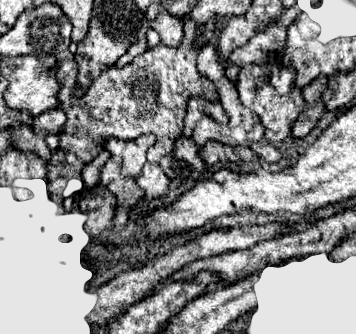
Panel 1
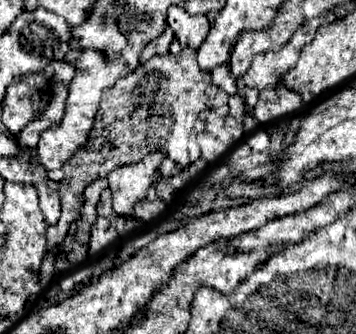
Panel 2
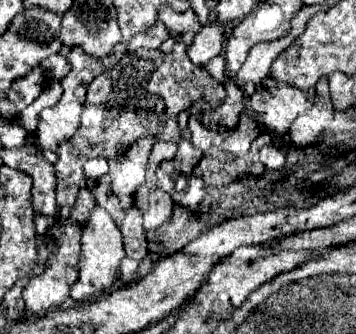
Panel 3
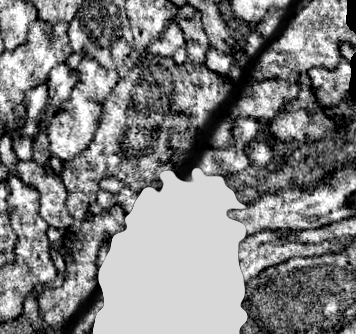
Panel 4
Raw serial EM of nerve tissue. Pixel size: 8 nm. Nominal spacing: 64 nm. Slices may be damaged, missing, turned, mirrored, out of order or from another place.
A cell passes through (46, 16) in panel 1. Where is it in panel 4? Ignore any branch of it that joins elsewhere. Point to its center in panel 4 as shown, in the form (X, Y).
(47, 46)

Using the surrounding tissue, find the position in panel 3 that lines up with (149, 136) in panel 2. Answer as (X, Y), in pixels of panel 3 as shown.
(138, 119)

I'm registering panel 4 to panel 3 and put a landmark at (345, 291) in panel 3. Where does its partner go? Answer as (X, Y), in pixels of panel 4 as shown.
(330, 282)

